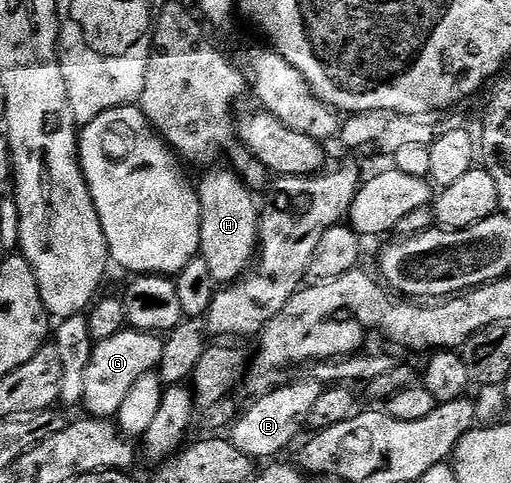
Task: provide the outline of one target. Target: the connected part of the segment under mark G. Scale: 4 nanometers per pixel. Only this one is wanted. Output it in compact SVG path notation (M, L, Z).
M124 329L107 339L97 340L92 349L88 369L84 373L84 393L81 406L87 407L95 419L113 420L120 404L128 398L132 385L140 377L151 374L157 368L160 357L164 357L165 338L153 331Z

